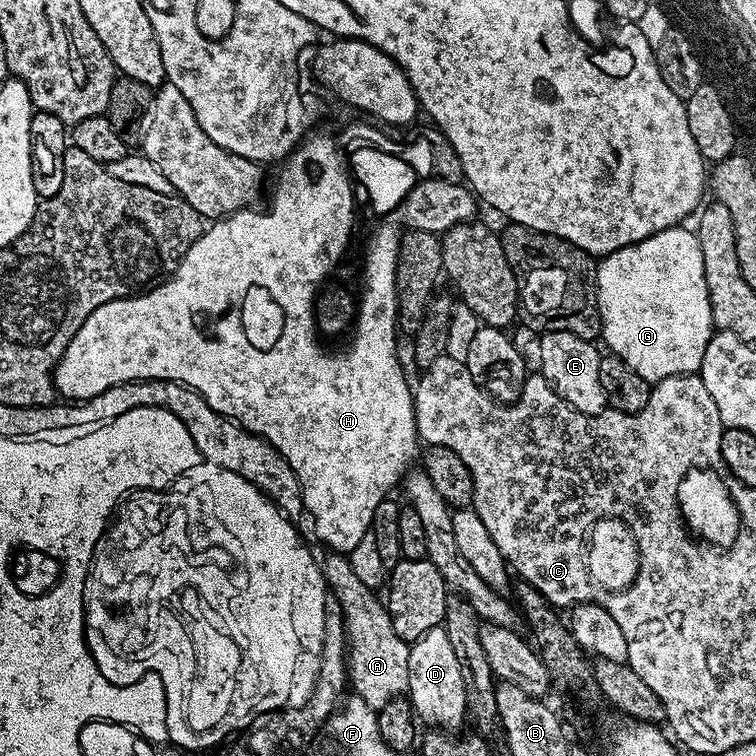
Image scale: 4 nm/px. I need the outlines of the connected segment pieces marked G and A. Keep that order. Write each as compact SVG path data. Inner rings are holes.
M688 226L662 230L642 242L611 252L596 264L596 303L603 347L611 355L622 358L634 374L646 378L653 386L671 376L699 373L706 346L714 334L702 246L695 231L684 227Z
M332 552L325 561L322 562L322 569L328 590L336 597L340 604L343 627L345 629L348 655L346 662L348 665L348 678L355 692L371 708L379 711L388 702L399 699L408 688L409 682L409 650L411 645L404 639L398 637L394 631L392 619L389 616L388 607L383 599L376 598L377 593L366 586L358 574L354 573L354 568L350 566L347 555Z

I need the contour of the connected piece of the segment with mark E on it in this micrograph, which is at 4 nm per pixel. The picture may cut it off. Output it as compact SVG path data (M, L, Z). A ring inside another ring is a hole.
M546 332L540 340L539 375L548 381L548 385L574 410L582 414L596 416L608 408L606 390L602 390L602 378L598 378L601 349L593 341L578 338L578 334L569 332Z

